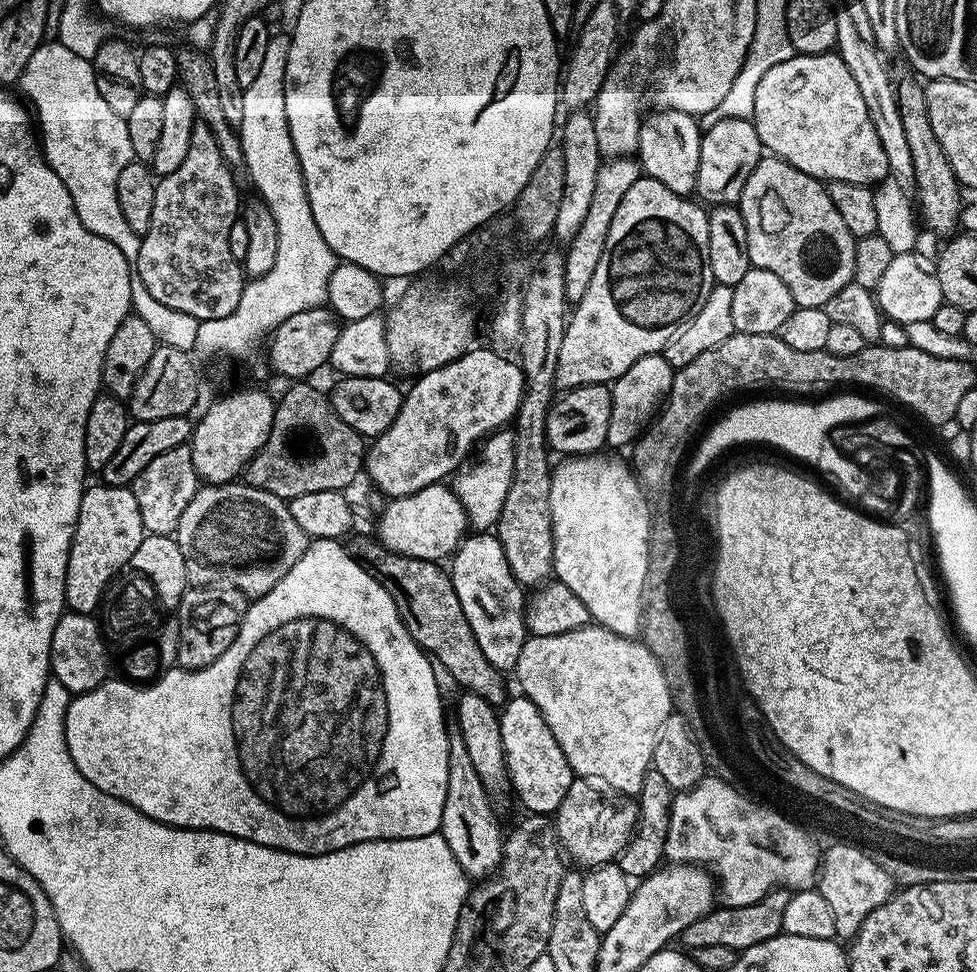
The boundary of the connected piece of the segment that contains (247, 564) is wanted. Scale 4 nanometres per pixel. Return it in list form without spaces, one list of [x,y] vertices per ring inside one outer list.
[[[243,482],[197,488],[190,506],[178,518],[174,535],[186,562],[189,585],[219,582],[238,589],[246,598],[265,596],[302,558],[310,543],[285,501]]]

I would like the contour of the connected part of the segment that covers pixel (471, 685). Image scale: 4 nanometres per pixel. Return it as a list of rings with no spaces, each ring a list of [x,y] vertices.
[[[355,536],[347,541],[348,552],[366,574],[373,576],[388,591],[413,642],[423,648],[441,669],[444,667],[461,684],[464,692],[473,692],[486,698],[486,702],[503,705],[510,696],[510,692],[504,689],[505,677],[490,666],[486,654],[482,654],[482,646],[478,646],[470,622],[466,622],[466,614],[462,614],[462,602],[458,602],[458,594],[454,594],[451,575],[445,569],[443,572],[437,561],[399,556],[379,539]]]

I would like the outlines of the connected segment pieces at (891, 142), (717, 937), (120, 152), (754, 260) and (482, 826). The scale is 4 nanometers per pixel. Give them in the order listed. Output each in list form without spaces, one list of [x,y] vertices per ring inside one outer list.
[[[840,6],[835,11],[838,26],[835,51],[842,58],[842,62],[846,62],[846,70],[854,74],[854,82],[858,82],[858,90],[861,91],[862,98],[866,101],[868,113],[874,122],[874,130],[882,142],[882,150],[886,150],[889,173],[898,183],[905,186],[911,185],[914,181],[914,158],[910,145],[906,142],[906,129],[902,127],[902,114],[898,114],[894,76],[888,73],[888,68],[884,65],[885,57],[880,49],[871,40],[862,38],[862,34],[858,34],[858,29],[854,26],[854,18],[850,18],[848,7]]]
[[[775,888],[770,894],[766,894],[758,902],[750,906],[738,906],[737,908],[713,907],[698,922],[690,922],[682,934],[683,947],[695,950],[702,946],[730,946],[738,954],[750,946],[758,946],[770,938],[781,935],[784,927],[782,917],[786,906],[790,902],[792,892],[786,888]]]
[[[46,40],[40,44],[38,50],[26,64],[26,70],[18,81],[19,87],[25,96],[32,102],[31,107],[38,127],[41,152],[51,169],[61,178],[66,190],[74,201],[74,208],[78,218],[91,233],[106,238],[121,250],[130,266],[134,266],[138,258],[141,237],[131,230],[122,215],[122,208],[118,203],[117,184],[122,170],[135,161],[133,146],[130,141],[130,132],[126,127],[126,118],[122,117],[110,106],[100,92],[98,92],[96,73],[93,63],[79,58],[57,40]]]
[[[764,154],[761,155],[758,166],[754,166],[754,170],[750,170],[750,178],[746,178],[746,186],[740,195],[738,207],[742,218],[746,222],[746,243],[750,246],[750,262],[752,267],[765,268],[770,270],[770,274],[778,274],[778,278],[782,278],[782,282],[786,282],[786,286],[790,286],[790,294],[794,294],[796,307],[814,306],[815,308],[823,308],[830,301],[830,298],[834,297],[834,294],[853,281],[854,250],[856,249],[857,237],[852,236],[850,230],[843,224],[842,218],[838,215],[838,210],[834,207],[834,202],[830,202],[830,194],[827,187],[821,181],[816,180],[810,174],[802,174],[802,170],[790,166],[790,162],[786,162],[782,158],[771,154]]]
[[[459,730],[448,733],[448,777],[446,778],[446,806],[442,808],[442,822],[439,835],[444,837],[446,846],[454,850],[454,858],[462,866],[462,870],[470,878],[487,878],[499,868],[504,858],[505,829],[500,829],[500,820],[492,809],[493,797],[482,786],[482,778],[478,778],[478,770],[474,770],[474,762],[470,762],[470,753],[466,750],[466,742]]]

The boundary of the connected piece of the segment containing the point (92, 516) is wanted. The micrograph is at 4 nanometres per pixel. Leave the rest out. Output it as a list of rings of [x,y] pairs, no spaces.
[[[97,482],[93,488],[92,485],[85,487],[84,497],[78,510],[78,522],[74,530],[70,554],[66,562],[65,605],[74,612],[95,613],[104,598],[104,589],[123,573],[120,572],[123,568],[127,569],[131,565],[134,550],[138,550],[138,546],[142,546],[145,535],[142,514],[138,514],[138,502],[134,502],[131,487],[103,482]]]

